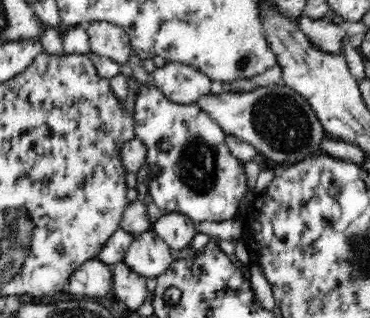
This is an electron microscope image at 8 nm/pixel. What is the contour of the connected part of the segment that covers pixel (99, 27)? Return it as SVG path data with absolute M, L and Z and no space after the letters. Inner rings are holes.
M92 22L86 26L90 51L124 65L134 55L128 34L111 22Z

